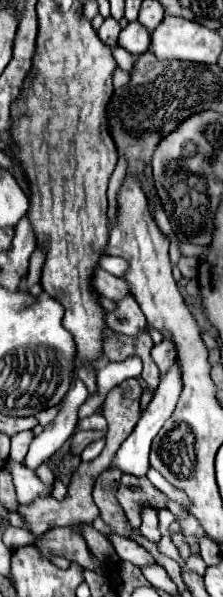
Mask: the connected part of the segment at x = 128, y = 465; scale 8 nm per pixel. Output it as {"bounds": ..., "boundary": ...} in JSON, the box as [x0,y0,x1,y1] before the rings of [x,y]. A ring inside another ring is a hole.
{"bounds":[112,362,182,476],"boundary":[[[174,362],[174,364],[170,366],[170,370],[162,376],[158,390],[156,390],[156,394],[154,394],[150,406],[146,408],[146,412],[140,416],[140,420],[138,420],[134,432],[132,432],[132,434],[124,440],[124,444],[120,446],[120,450],[118,450],[118,454],[116,454],[114,462],[112,462],[112,468],[120,468],[122,472],[132,474],[132,476],[146,476],[146,472],[150,470],[150,464],[148,464],[150,444],[152,444],[154,436],[158,434],[158,430],[164,426],[164,422],[172,416],[174,406],[176,406],[180,394],[182,394],[182,370],[180,370],[180,364]]]}

